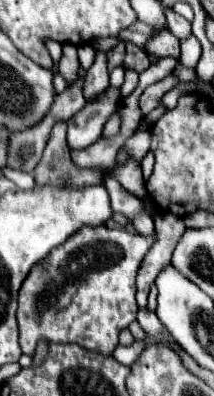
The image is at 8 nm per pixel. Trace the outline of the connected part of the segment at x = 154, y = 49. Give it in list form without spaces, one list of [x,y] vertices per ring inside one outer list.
[[[158,31],[156,35],[152,35],[148,41],[146,41],[146,47],[144,47],[148,53],[152,55],[158,55],[158,57],[176,57],[180,55],[180,43],[178,39],[170,33],[170,31]]]

